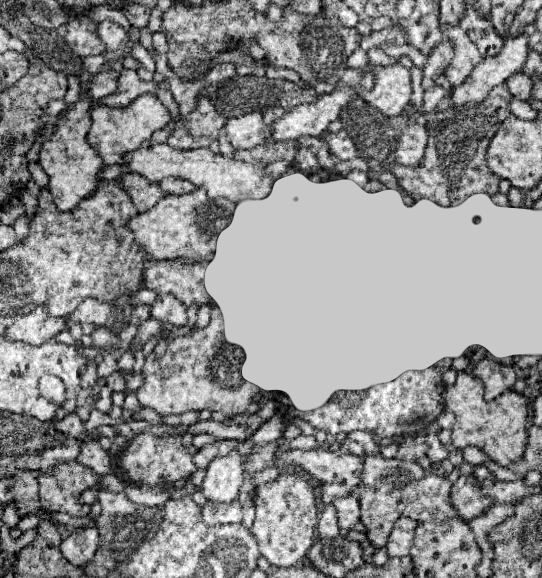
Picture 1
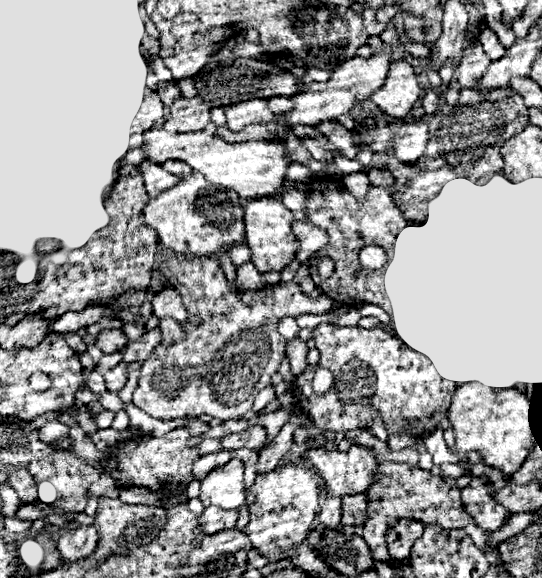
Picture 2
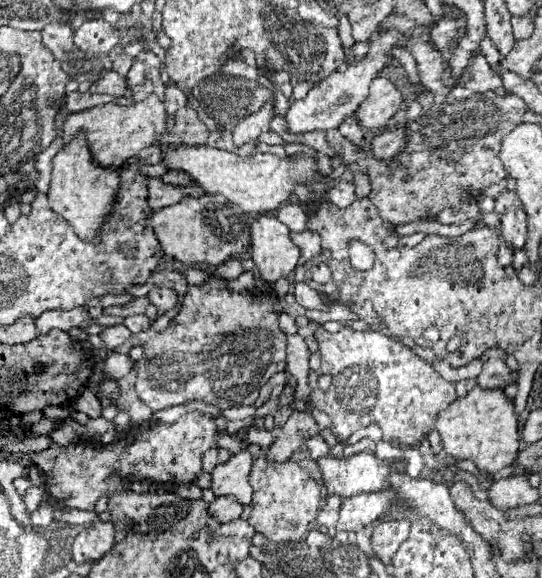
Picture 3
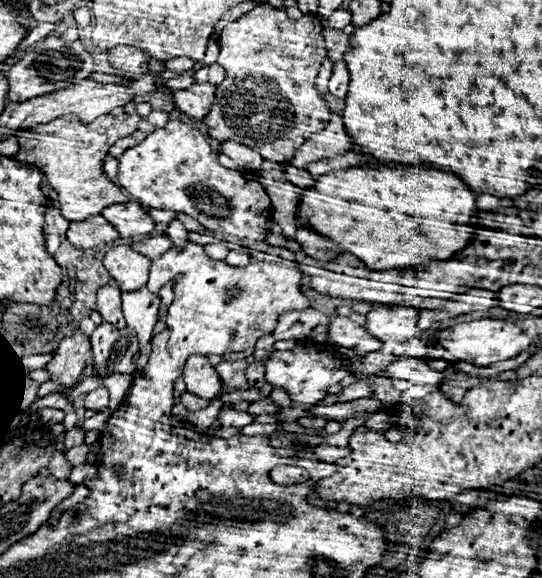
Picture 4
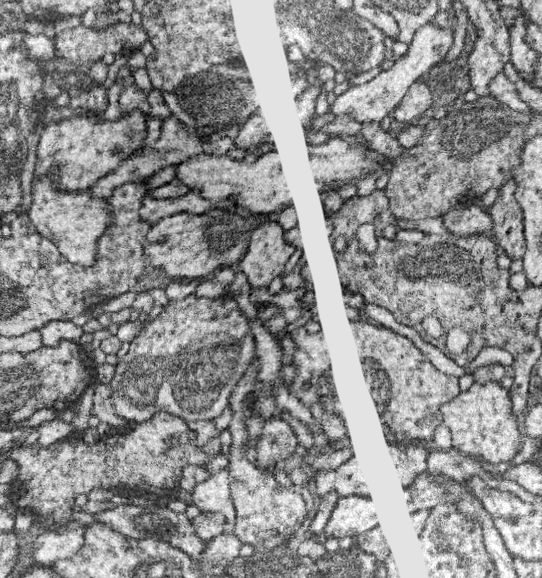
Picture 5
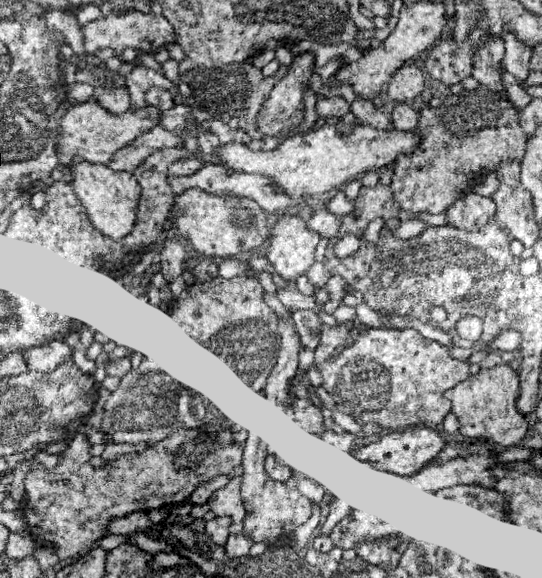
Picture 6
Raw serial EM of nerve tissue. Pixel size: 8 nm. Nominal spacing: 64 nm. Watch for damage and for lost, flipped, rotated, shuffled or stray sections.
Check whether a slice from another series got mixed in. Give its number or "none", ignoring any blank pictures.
4

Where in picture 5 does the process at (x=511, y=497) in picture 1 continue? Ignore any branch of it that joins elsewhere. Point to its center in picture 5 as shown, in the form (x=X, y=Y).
(x=529, y=476)

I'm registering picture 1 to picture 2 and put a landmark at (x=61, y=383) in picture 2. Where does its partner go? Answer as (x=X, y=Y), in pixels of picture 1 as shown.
(x=70, y=384)

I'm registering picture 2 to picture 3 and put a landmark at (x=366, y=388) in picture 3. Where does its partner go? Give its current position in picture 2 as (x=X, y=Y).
(x=368, y=383)

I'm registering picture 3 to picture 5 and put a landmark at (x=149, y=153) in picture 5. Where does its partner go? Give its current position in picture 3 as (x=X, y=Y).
(x=163, y=140)

